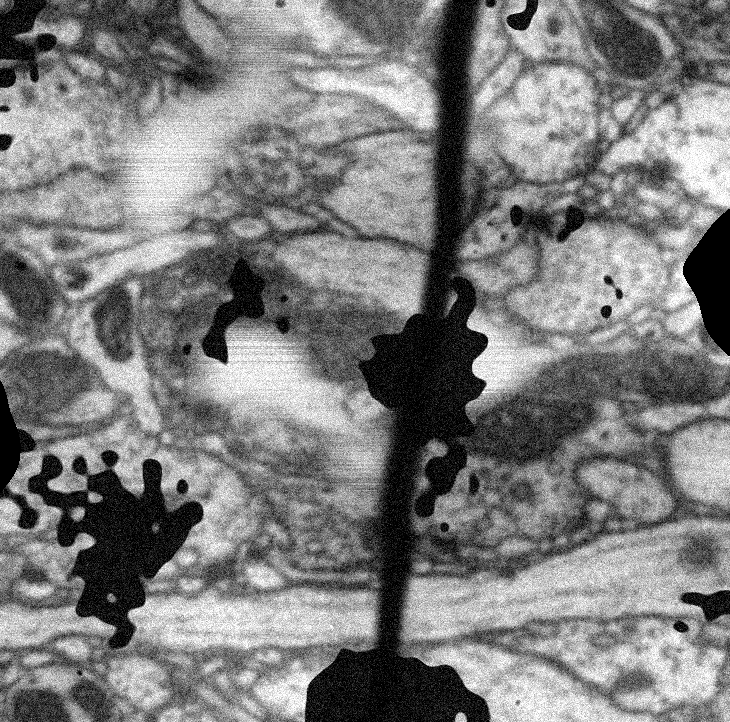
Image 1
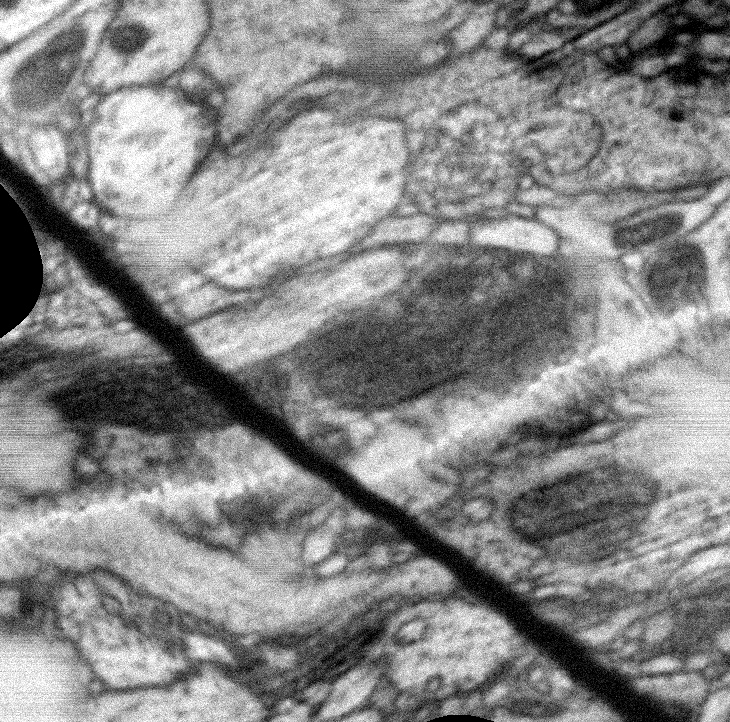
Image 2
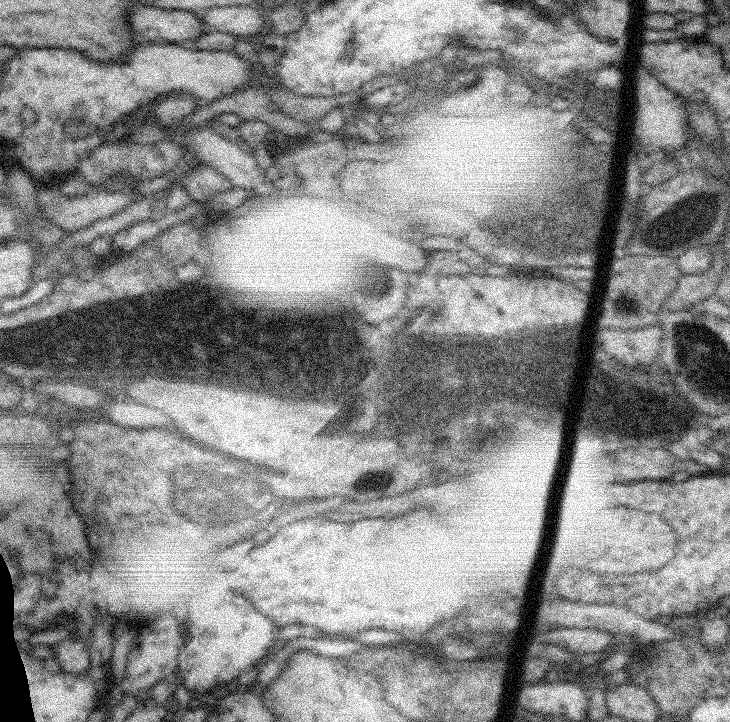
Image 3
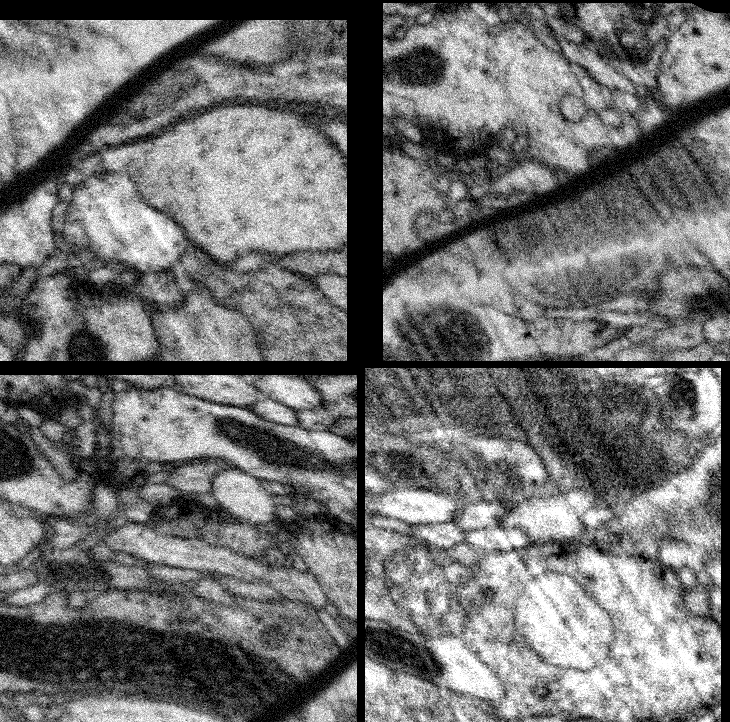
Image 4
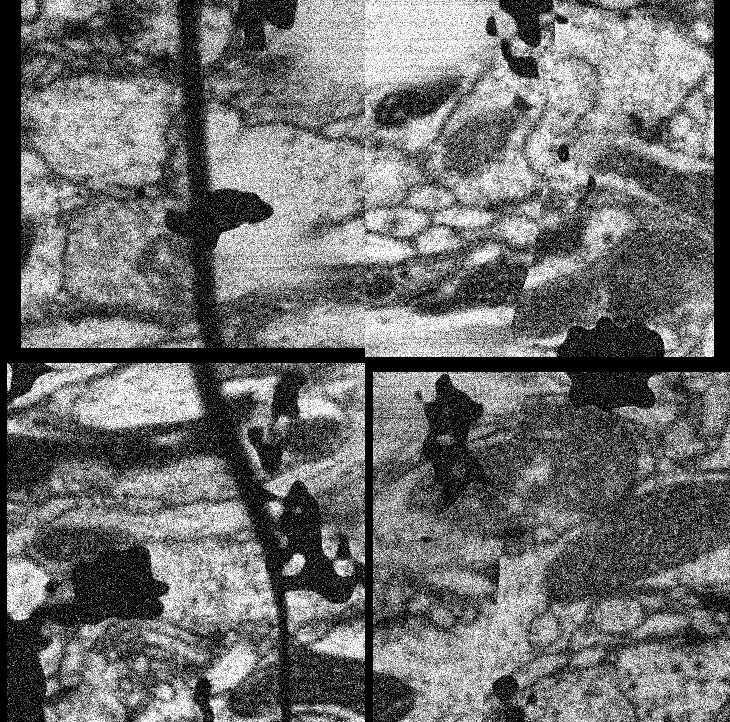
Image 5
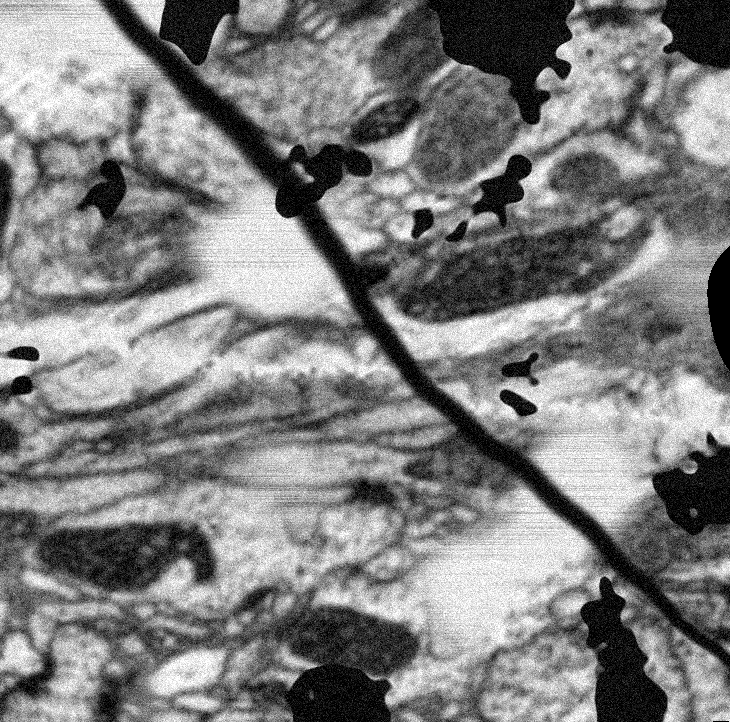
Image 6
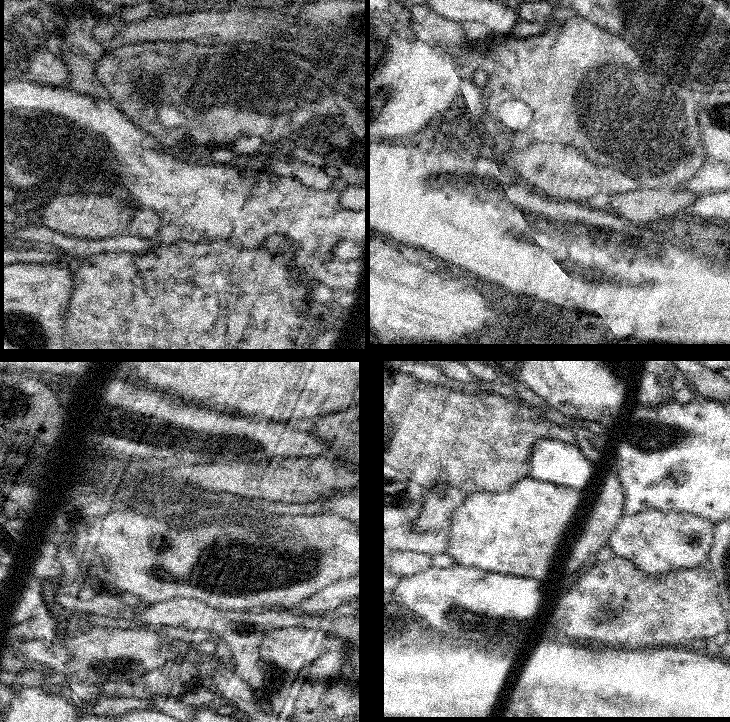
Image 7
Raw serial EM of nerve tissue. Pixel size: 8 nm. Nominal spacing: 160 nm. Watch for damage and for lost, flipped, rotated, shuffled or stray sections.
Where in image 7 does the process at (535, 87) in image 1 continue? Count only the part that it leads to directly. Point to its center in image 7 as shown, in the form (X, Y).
(553, 462)

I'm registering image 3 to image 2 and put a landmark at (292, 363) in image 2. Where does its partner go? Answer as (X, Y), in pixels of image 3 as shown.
(370, 412)

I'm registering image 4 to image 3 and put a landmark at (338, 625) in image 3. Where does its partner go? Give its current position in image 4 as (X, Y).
(234, 242)

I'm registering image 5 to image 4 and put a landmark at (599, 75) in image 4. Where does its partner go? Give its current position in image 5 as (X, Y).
(556, 673)

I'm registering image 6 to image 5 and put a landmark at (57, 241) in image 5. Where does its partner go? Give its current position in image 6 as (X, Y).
(12, 240)

